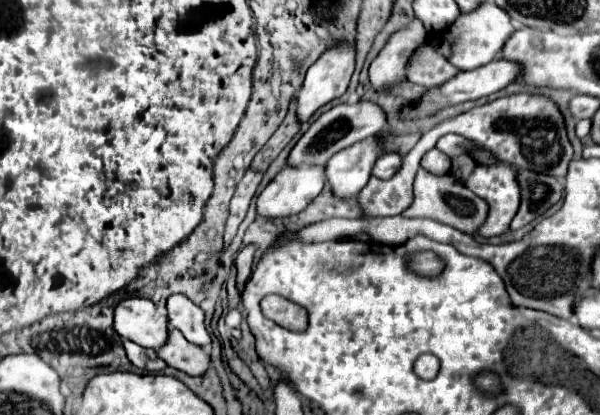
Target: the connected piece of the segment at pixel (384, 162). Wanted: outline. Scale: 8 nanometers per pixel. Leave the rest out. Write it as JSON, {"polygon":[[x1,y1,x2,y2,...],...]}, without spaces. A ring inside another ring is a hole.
{"polygon":[[382,153,374,163,372,175,378,179,390,179,402,165,402,157,398,153]]}

